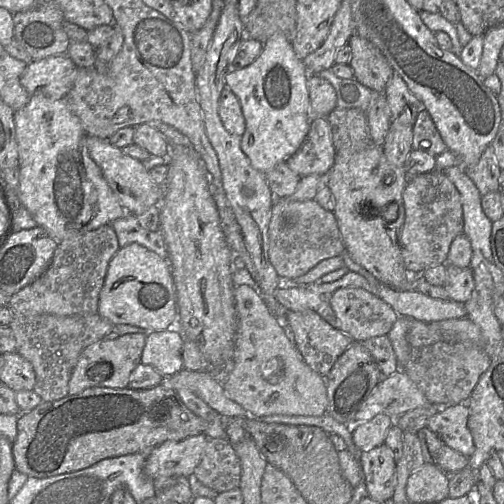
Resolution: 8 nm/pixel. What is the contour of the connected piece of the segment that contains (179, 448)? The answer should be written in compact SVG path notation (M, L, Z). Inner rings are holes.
M205 434L184 440L166 441L150 450L143 472L152 480L158 477L192 477L208 442Z

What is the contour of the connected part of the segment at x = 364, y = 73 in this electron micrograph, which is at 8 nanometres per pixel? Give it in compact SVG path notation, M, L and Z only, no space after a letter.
M356 34L350 38L348 45L352 53L349 65L353 69L354 79L375 93L382 93L394 72L385 56L375 45Z

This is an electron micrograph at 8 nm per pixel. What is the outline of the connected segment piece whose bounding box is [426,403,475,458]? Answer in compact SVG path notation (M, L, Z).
M466 403L445 406L429 418L426 427L436 433L444 444L469 458L475 451L475 443L468 428L468 416L469 408Z

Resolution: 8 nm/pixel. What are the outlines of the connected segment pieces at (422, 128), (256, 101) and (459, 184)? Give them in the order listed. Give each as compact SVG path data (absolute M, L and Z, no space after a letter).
M424 108L413 125L411 149L426 152L435 158L448 149L430 114Z
M276 33L267 39L261 54L252 64L226 73L224 88L229 88L238 98L245 118L245 131L240 146L256 170L265 174L277 164L286 162L304 142L312 119L307 88L309 75L303 61L295 55L290 41L282 33Z
M452 166L442 171L457 188L463 209L464 233L473 252L493 261L490 245L492 221L481 206L481 195L462 167Z

